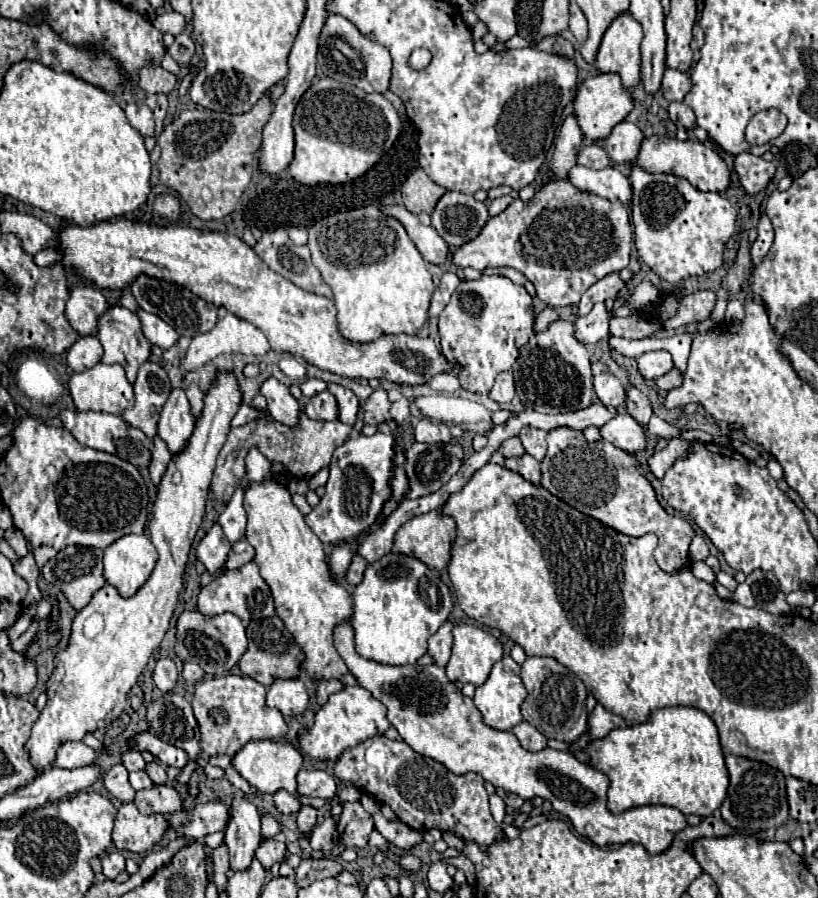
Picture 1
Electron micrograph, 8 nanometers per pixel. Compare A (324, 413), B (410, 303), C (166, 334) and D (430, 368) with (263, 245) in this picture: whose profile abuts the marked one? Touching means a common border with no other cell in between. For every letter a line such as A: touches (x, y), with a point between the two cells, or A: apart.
A: apart
B: touches (319, 271)
C: apart
D: touches (288, 278)

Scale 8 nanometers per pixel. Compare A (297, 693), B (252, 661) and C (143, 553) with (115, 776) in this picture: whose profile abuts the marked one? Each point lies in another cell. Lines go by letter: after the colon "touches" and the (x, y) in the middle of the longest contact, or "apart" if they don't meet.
A: apart
B: apart
C: apart

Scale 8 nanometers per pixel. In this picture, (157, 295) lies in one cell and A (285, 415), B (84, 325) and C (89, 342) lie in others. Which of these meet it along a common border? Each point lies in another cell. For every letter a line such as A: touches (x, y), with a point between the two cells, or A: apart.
A: apart
B: apart
C: apart

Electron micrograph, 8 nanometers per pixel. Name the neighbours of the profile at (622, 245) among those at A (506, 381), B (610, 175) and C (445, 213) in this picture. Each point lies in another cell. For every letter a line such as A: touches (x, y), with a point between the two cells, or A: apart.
A: apart
B: touches (585, 190)
C: touches (475, 237)

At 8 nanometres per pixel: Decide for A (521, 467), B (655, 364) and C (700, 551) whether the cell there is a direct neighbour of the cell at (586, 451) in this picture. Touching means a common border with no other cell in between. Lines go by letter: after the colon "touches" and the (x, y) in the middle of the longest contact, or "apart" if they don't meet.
A: touches (540, 473)
B: apart
C: touches (689, 547)

